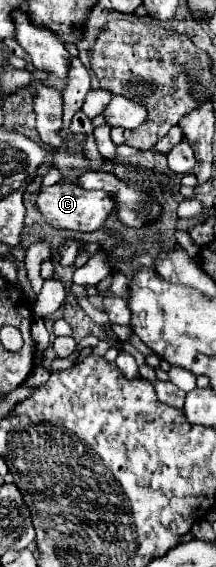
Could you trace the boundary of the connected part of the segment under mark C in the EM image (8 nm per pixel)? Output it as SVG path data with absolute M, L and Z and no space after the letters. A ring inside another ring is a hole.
M63 179L52 187L42 187L38 195L38 209L44 215L46 223L54 229L70 229L70 231L82 231L92 233L104 227L106 219L112 213L112 199L108 193L102 191L86 191L78 185L77 179Z

